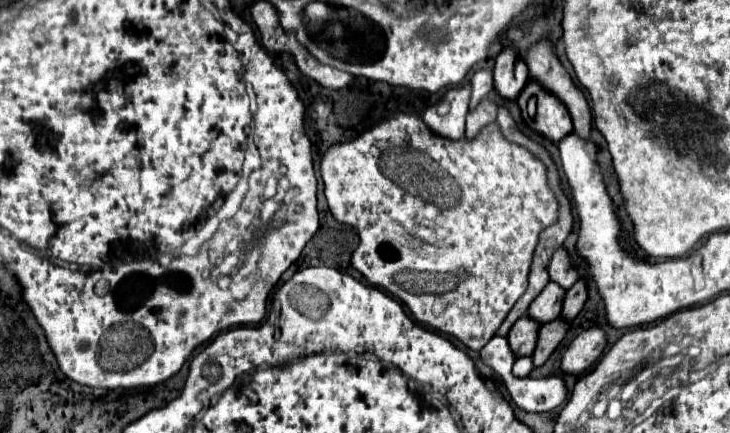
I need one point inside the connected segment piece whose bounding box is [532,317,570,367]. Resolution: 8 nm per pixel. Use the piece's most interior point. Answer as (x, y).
(551, 334)

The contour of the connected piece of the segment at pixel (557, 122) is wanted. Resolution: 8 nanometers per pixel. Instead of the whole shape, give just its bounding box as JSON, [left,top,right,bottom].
[518,81,572,143]

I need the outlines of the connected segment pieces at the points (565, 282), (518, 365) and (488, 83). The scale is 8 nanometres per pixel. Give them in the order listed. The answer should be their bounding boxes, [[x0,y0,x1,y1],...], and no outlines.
[[548,247,580,289],[514,357,534,377],[470,69,494,109]]

